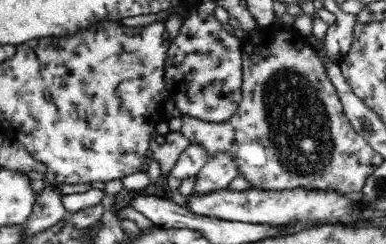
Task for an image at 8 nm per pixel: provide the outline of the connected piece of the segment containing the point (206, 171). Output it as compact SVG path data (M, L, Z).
M216 154L200 167L195 175L196 182L190 196L200 197L228 189L228 184L238 177L236 160L228 154Z

